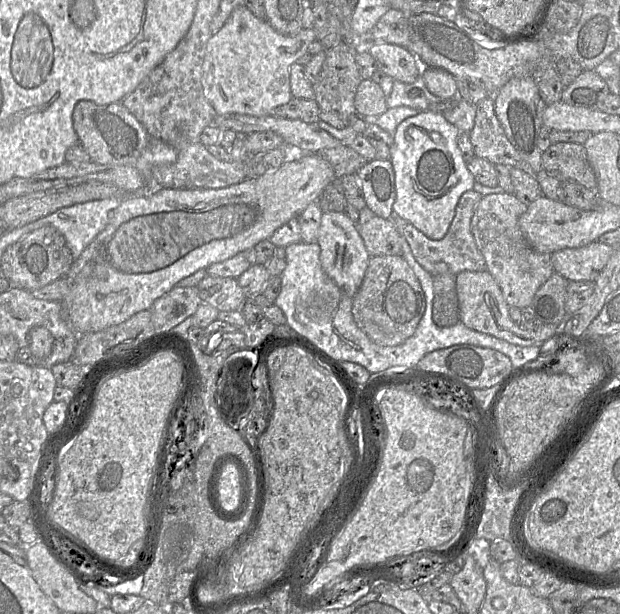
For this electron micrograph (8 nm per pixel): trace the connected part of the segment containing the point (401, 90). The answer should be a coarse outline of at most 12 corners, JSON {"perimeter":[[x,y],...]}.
{"perimeter":[[422,74],[411,84],[394,80],[387,108],[430,111],[446,101],[431,94]]}

